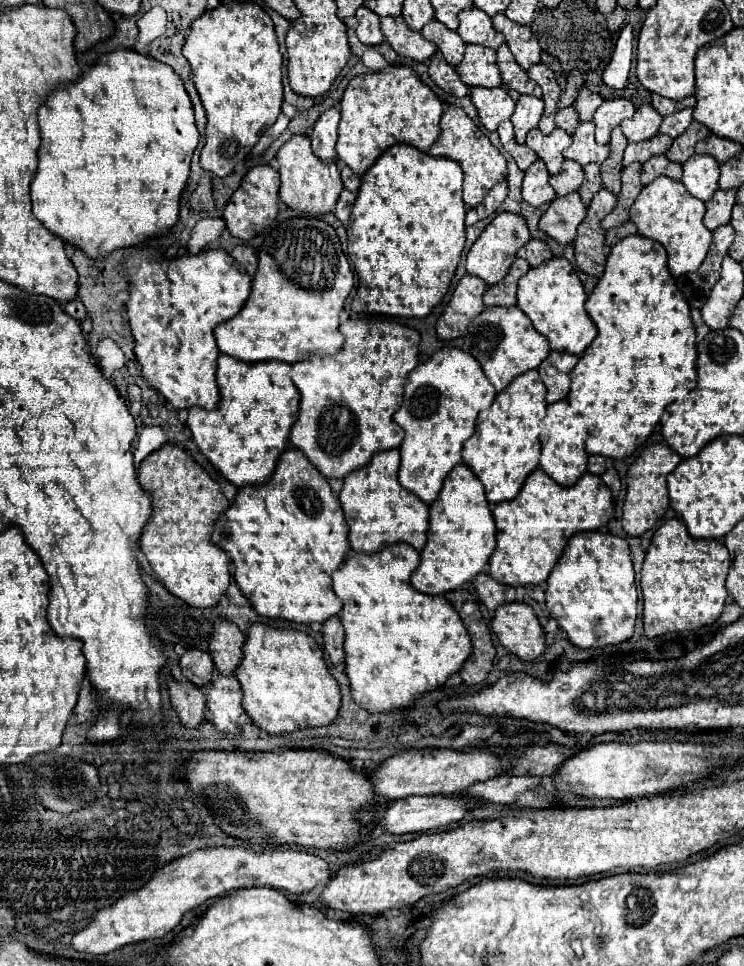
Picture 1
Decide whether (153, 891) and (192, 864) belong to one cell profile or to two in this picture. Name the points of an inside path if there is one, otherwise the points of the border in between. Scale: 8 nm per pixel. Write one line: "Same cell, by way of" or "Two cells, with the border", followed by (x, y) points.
Same cell, by way of (160, 885)

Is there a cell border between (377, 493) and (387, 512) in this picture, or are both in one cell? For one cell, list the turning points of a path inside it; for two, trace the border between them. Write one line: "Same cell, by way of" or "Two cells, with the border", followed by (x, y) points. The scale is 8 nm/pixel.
Same cell, by way of (380, 504)

